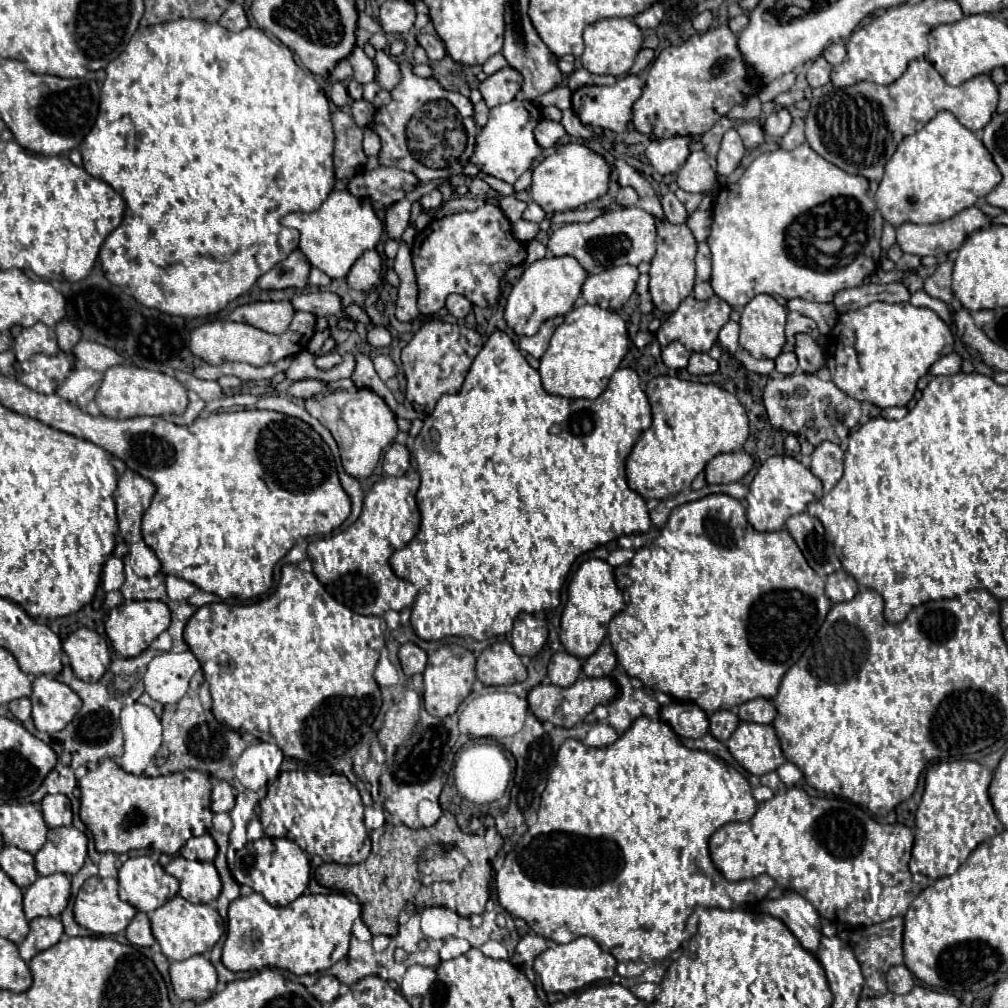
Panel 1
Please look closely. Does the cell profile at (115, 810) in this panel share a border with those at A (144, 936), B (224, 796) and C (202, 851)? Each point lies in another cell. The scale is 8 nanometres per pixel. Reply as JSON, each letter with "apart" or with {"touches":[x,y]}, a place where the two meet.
{"A":"apart","B":{"touches":[210,800]},"C":{"touches":[196,835]}}

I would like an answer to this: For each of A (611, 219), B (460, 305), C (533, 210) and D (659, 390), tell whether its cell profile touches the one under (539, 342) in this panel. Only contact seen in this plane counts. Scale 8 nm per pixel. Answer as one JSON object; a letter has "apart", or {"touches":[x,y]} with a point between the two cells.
{"A":"apart","B":"apart","C":"apart","D":"apart"}

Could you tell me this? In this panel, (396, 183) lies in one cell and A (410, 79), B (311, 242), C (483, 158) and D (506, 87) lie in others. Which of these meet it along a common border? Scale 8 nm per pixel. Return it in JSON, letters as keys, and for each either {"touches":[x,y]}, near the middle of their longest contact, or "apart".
{"A":{"touches":[404,169]},"B":{"touches":[361,196]},"C":"apart","D":"apart"}

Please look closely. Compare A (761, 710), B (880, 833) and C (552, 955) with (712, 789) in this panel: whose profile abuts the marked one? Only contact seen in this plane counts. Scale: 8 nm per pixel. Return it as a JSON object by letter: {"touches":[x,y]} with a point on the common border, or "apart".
{"A":"apart","B":{"touches":[717,867]},"C":{"touches":[593,940]}}

